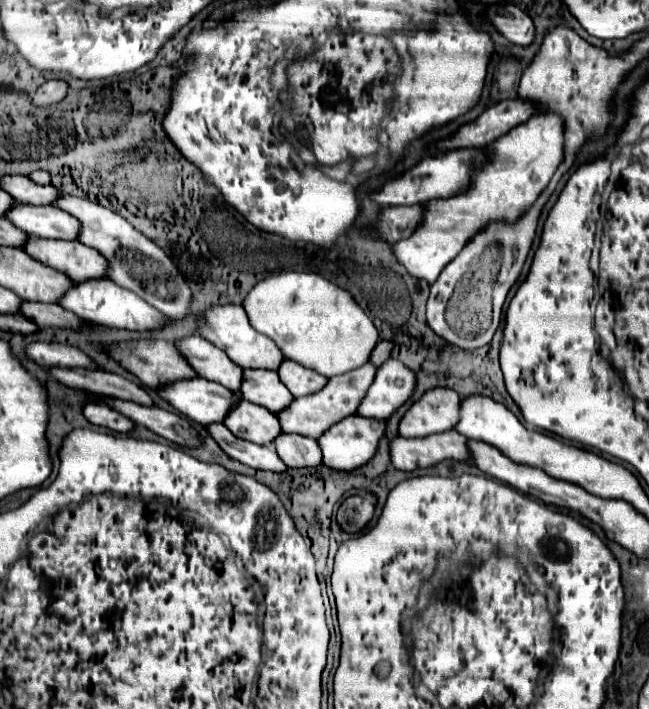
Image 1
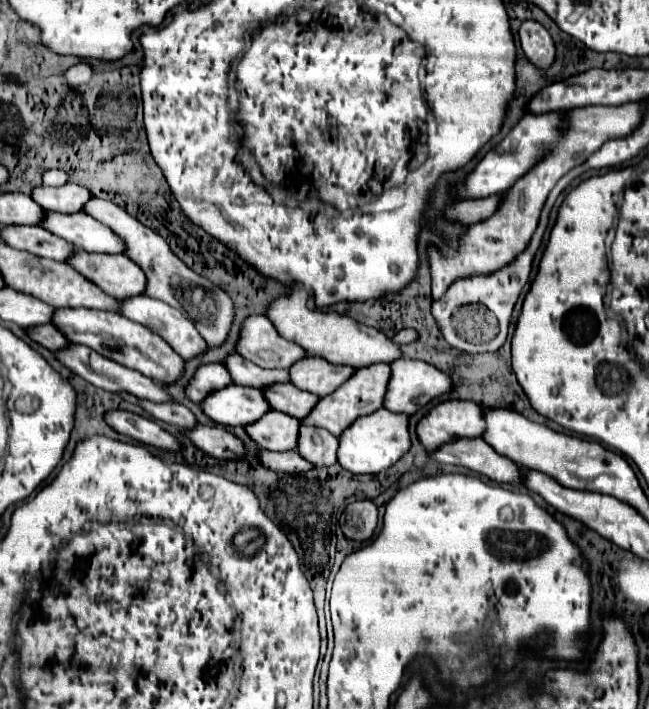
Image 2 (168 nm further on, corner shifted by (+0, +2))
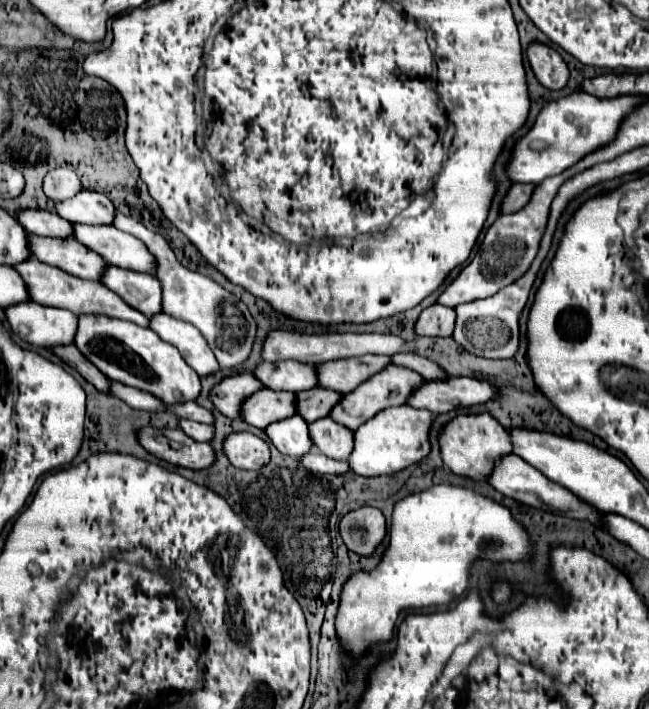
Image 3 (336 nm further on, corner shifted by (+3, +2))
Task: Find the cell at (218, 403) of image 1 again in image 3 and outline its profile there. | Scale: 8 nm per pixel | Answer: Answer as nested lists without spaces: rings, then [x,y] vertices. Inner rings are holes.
[[[259,389],[253,395],[249,395],[239,407],[239,417],[245,423],[259,429],[265,429],[275,421],[291,417],[293,413],[295,413],[295,393],[289,391]]]

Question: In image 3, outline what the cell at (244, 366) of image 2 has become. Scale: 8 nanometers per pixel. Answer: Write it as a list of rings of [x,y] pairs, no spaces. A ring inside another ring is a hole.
[[[277,361],[277,363],[259,363],[253,369],[253,375],[273,391],[303,391],[317,385],[313,365],[303,365],[299,361]]]

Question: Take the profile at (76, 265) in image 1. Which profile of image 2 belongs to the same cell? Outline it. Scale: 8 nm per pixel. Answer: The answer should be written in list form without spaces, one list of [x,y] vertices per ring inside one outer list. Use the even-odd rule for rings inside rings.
[[[78,251],[70,259],[70,265],[84,277],[92,279],[100,289],[104,289],[104,293],[118,297],[120,301],[126,297],[144,295],[144,271],[126,255]]]

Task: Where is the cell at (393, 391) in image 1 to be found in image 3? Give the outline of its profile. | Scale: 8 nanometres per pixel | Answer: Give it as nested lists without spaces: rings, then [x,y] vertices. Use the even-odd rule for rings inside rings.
[[[449,377],[421,383],[407,399],[407,405],[427,409],[431,413],[447,413],[457,407],[471,407],[495,397],[495,389],[487,381],[471,377]]]

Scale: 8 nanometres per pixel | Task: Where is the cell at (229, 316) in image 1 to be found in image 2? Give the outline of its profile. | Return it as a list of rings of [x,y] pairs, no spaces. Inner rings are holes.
[[[250,315],[244,319],[238,353],[266,369],[290,369],[308,355],[300,345],[280,337],[266,315]]]

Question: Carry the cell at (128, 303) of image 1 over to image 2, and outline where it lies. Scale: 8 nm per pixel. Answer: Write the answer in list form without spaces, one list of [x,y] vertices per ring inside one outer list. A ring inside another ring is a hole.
[[[148,295],[130,297],[128,301],[122,301],[122,311],[120,311],[120,313],[122,313],[124,317],[140,323],[140,325],[146,325],[152,333],[158,333],[158,335],[160,335],[172,349],[176,349],[176,353],[178,353],[182,359],[186,359],[186,361],[190,361],[190,359],[194,359],[194,357],[198,357],[198,355],[202,355],[202,353],[208,351],[208,345],[206,345],[206,341],[200,337],[200,333],[196,331],[194,323],[192,323],[182,311],[178,311],[178,309],[174,309],[174,307],[162,303],[162,301],[156,301],[156,299],[148,297]]]

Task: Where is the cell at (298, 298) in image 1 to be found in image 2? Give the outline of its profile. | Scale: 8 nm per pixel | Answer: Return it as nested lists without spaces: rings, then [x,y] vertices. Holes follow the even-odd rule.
[[[300,287],[300,291],[296,291],[294,295],[276,299],[270,305],[266,315],[272,319],[272,323],[276,325],[278,333],[282,337],[302,345],[308,351],[308,355],[320,355],[336,365],[352,365],[352,367],[368,367],[368,365],[374,365],[380,361],[392,363],[392,361],[404,357],[400,347],[392,339],[388,339],[384,333],[380,333],[372,327],[360,325],[358,321],[354,321],[348,315],[310,311],[306,303],[308,303],[308,293]]]

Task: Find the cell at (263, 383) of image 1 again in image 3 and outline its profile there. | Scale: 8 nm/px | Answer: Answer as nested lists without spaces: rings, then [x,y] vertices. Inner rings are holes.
[[[321,387],[299,391],[299,393],[295,393],[297,415],[301,415],[307,423],[313,423],[321,417],[327,417],[329,409],[333,409],[333,405],[339,399],[341,399],[339,393],[329,391],[329,389],[321,389]]]

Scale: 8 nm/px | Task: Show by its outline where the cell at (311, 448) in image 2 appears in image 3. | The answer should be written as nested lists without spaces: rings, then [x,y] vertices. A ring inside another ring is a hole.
[[[317,419],[309,423],[309,437],[313,447],[329,459],[347,461],[353,451],[353,433],[343,425],[337,425],[333,419]]]

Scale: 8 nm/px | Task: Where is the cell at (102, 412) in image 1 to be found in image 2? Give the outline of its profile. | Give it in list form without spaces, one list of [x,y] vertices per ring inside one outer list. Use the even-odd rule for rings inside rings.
[[[110,411],[110,413],[106,413],[106,423],[120,435],[126,435],[134,441],[156,447],[160,451],[172,453],[172,451],[180,451],[180,447],[182,447],[180,441],[174,435],[170,435],[168,431],[164,431],[160,425],[156,425],[154,421],[144,419],[136,413],[130,413],[130,411]]]

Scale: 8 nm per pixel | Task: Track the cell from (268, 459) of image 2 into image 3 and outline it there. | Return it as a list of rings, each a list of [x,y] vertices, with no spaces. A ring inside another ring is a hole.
[[[317,451],[307,453],[305,457],[299,457],[299,463],[309,469],[311,473],[345,473],[349,471],[349,465],[343,461],[333,461],[329,457],[323,457]]]

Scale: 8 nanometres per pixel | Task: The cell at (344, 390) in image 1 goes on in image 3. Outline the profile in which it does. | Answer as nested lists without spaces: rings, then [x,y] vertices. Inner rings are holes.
[[[387,365],[385,369],[381,369],[379,373],[375,373],[367,381],[363,381],[357,389],[353,389],[347,395],[343,395],[339,399],[339,403],[331,409],[329,417],[335,423],[339,423],[339,425],[343,425],[343,427],[347,427],[351,431],[355,431],[363,421],[367,421],[369,417],[373,417],[381,409],[387,409],[387,407],[393,407],[393,405],[403,405],[407,401],[409,393],[417,385],[421,385],[421,381],[423,381],[423,377],[419,373],[415,373],[415,371],[411,371],[411,369],[405,369],[405,367],[399,367],[399,365]]]

